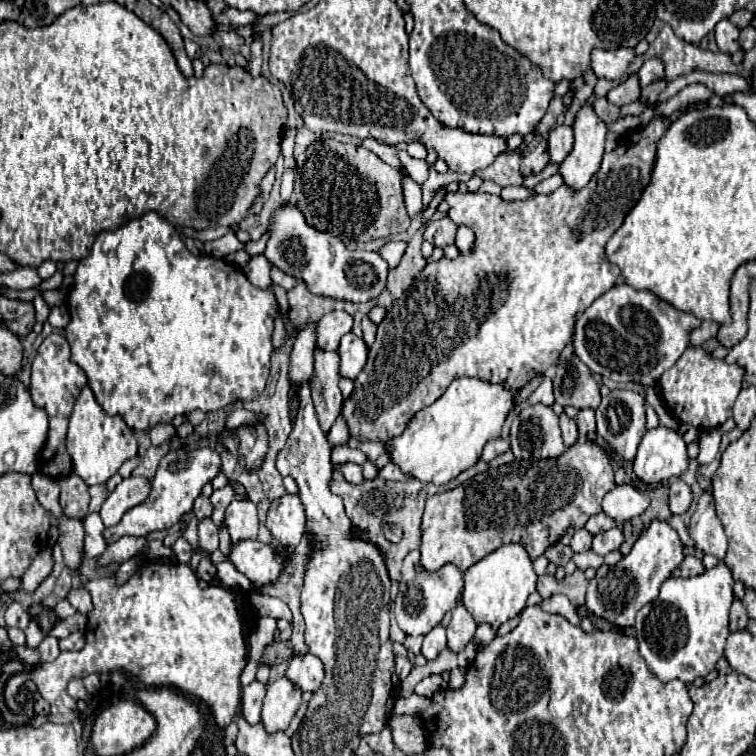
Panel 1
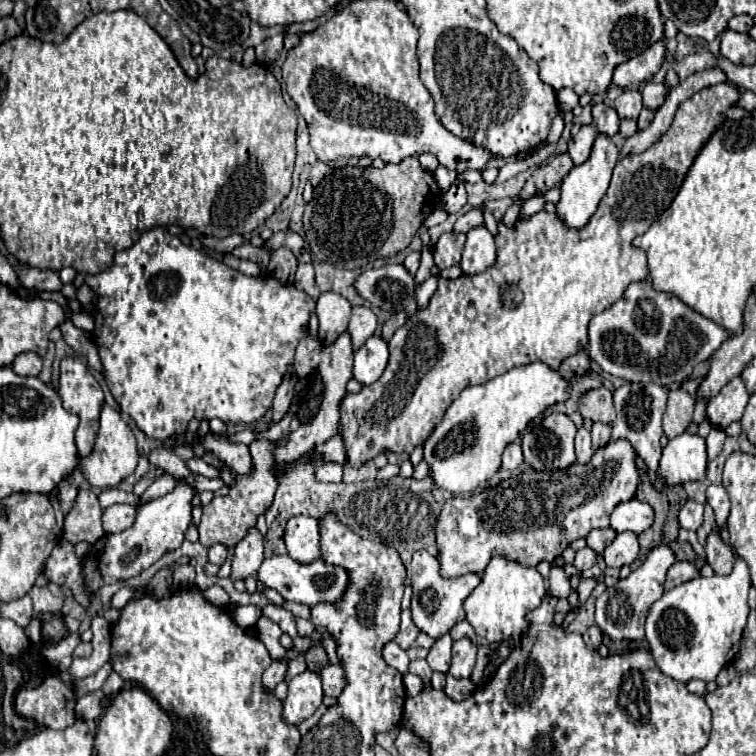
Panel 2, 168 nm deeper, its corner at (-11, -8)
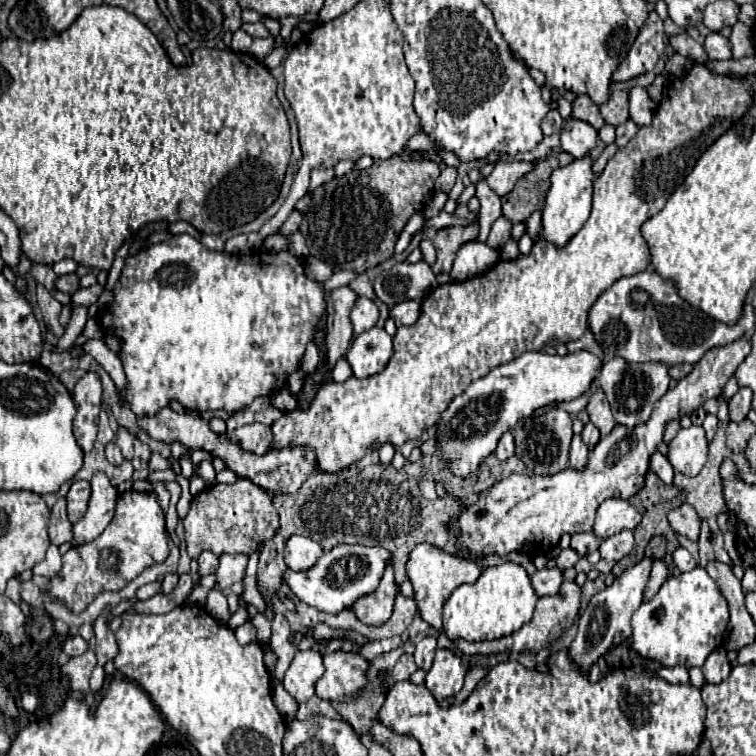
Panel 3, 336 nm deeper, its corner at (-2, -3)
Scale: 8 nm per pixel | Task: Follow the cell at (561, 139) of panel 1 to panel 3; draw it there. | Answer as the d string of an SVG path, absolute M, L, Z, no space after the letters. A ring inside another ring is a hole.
M574 117L566 119L562 129L562 139L560 139L562 149L566 153L580 159L592 151L592 147L596 145L596 139L598 139L598 131L592 125L586 125L584 121L578 121Z

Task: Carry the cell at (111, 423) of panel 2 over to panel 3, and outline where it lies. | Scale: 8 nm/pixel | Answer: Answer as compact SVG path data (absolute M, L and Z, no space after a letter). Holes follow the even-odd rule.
M108 443L106 449L104 449L104 453L106 453L106 459L108 459L112 465L120 465L120 463L124 461L124 457L122 457L122 453L120 453L120 447L118 447L116 443Z

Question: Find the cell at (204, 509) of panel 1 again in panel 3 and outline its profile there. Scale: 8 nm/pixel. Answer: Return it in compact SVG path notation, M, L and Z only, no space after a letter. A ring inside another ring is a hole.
M238 477L230 485L206 487L192 499L190 513L186 515L184 535L188 555L196 559L202 551L222 553L246 553L258 551L264 541L268 541L278 531L278 511L272 505L270 495L246 477Z

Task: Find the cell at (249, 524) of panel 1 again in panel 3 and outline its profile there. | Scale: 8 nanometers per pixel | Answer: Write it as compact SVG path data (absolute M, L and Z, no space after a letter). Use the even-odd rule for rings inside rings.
M224 553L220 557L220 567L216 569L216 577L218 577L218 585L222 589L234 585L236 581L240 581L246 573L246 565L248 565L248 555L238 553L238 555L230 555Z

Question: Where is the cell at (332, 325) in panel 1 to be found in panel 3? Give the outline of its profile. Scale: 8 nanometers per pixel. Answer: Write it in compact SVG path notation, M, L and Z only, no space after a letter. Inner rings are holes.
M358 297L352 311L350 311L350 319L352 319L352 327L354 327L354 335L360 335L364 331L368 331L370 327L376 325L378 321L378 307L366 299L366 297Z

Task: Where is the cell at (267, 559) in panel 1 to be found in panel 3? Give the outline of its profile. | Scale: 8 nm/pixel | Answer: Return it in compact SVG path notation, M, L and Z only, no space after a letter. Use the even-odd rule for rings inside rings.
M336 545L332 551L326 551L314 567L306 571L292 571L286 569L282 581L290 587L290 591L304 603L326 611L326 613L340 613L348 609L358 597L372 593L378 587L378 581L384 573L384 567L390 559L390 553L382 547L362 547L362 545Z

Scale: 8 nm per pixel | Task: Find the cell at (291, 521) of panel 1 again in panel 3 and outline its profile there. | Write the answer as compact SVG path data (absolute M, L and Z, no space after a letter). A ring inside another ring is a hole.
M290 535L284 547L284 561L294 571L304 571L318 561L322 555L322 547L312 539L304 535Z

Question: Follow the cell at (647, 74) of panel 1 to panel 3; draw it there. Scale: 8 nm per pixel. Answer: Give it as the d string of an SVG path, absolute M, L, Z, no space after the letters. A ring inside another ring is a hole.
M632 87L630 89L630 119L638 127L642 127L642 125L650 125L654 113L656 113L656 103L650 99L648 91L644 87Z

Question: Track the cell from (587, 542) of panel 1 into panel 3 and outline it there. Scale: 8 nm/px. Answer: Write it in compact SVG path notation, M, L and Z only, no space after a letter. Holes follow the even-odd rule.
M562 549L560 551L560 555L558 555L558 559L556 559L556 565L564 571L564 569L568 569L568 567L574 567L574 563L580 559L580 555L574 551L574 549Z

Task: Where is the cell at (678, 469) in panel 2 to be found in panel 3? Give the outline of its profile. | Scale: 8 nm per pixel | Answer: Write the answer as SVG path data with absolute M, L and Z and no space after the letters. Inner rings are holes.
M692 425L688 429L680 429L676 437L668 443L668 461L674 471L694 477L706 463L708 443L704 437L704 429Z

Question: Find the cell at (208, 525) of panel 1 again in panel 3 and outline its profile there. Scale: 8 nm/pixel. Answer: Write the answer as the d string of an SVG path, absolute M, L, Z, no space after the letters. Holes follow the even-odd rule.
M202 551L198 557L198 565L200 565L200 575L214 573L218 569L218 557L212 551Z

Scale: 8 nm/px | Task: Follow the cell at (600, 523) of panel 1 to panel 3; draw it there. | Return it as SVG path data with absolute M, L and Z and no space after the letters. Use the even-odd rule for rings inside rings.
M592 531L590 533L574 533L570 547L578 555L584 557L584 555L588 555L588 553L592 553L592 551L596 551L600 547L600 537L596 537Z

